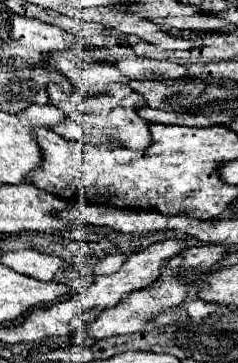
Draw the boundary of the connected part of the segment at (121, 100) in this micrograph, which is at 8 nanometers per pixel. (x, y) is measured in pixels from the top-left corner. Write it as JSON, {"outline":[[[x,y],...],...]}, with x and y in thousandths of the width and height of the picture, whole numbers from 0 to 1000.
{"outline":[[[210,229],[202,267],[210,267],[210,284],[235,289],[269,311],[269,333],[210,355],[277,383],[319,383],[319,388],[361,388],[361,394],[437,394],[487,377],[513,399],[538,399],[538,410],[597,410],[630,388],[622,339],[580,317],[580,300],[605,295],[613,278],[597,262],[563,256],[546,240],[487,240],[471,245],[462,262],[345,267],[328,278],[319,267],[261,256],[244,234]]]}

